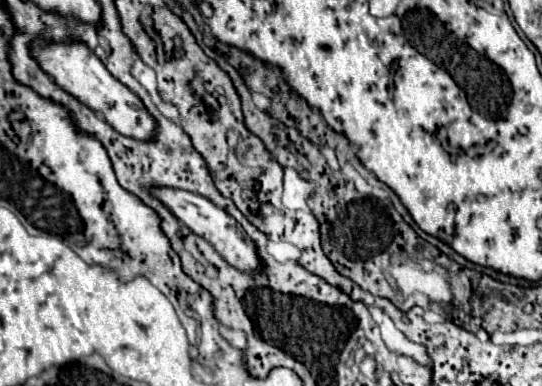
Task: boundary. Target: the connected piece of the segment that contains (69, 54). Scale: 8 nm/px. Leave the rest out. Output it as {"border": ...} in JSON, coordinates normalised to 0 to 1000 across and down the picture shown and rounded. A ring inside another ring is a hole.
{"border":[[[61,104],[61,145],[68,145],[68,166],[90,187],[101,218],[149,259],[149,269],[161,280],[172,280],[172,290],[183,290],[194,316],[227,352],[253,363],[275,363],[282,352],[286,316],[275,290],[268,290],[264,264],[220,207],[208,207],[208,197],[201,197],[201,181],[186,166],[186,155],[179,155],[179,145],[172,145],[172,135],[164,135],[164,124],[157,124],[157,114],[90,114],[79,104]]]}

